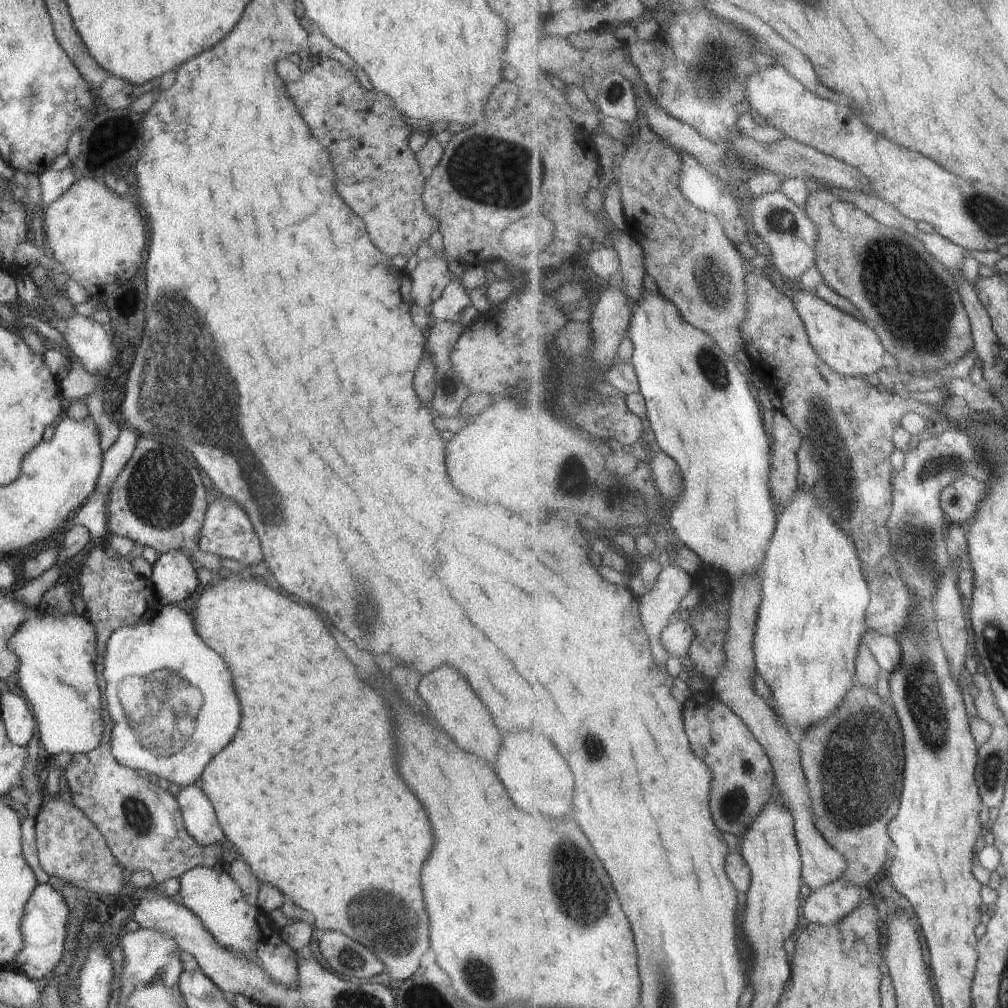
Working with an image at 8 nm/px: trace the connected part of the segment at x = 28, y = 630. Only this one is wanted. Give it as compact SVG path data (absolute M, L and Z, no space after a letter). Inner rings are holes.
M37 607L25 615L8 648L18 658L18 686L30 701L41 750L47 759L64 752L88 754L100 746L104 732L100 714L104 704L96 676L96 628L85 614L75 612L42 614Z

